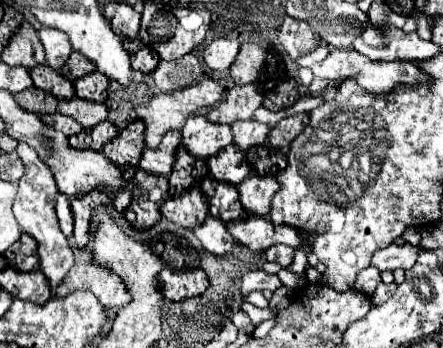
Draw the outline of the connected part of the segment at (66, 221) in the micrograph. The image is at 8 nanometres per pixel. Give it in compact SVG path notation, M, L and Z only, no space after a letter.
M59 193L55 211L57 211L57 219L59 219L59 225L61 225L61 231L67 237L73 237L73 213L71 213L71 207L69 207L69 197Z

